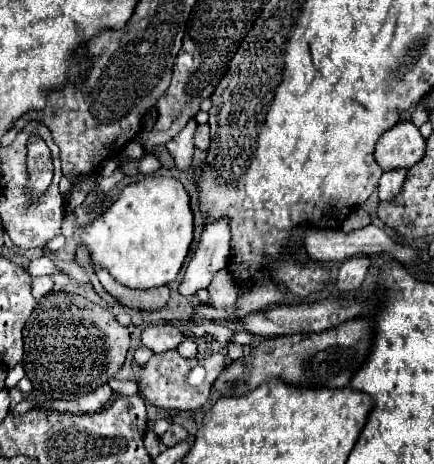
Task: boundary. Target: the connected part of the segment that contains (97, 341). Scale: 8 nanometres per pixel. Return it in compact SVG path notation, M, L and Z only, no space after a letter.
M49 292L43 296L23 328L25 354L21 366L25 368L27 378L39 394L47 400L71 400L75 396L87 394L89 388L95 390L101 384L109 382L115 372L123 366L125 354L129 348L129 330L121 326L109 308L103 308L95 302L87 302L81 294L75 292Z

